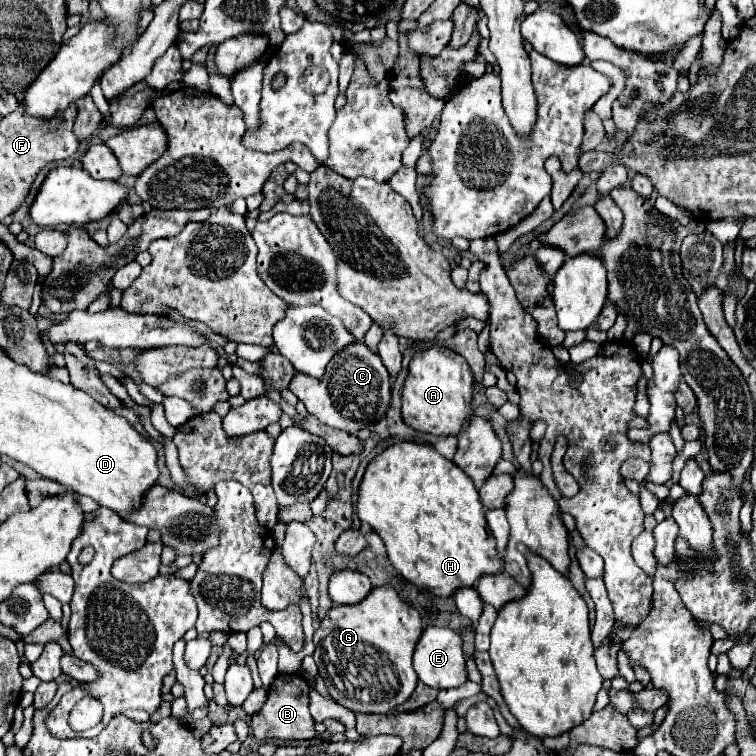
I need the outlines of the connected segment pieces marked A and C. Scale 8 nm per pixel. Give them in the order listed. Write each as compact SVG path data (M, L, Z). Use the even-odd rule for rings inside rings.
M437 344L421 350L409 362L409 374L401 390L403 422L419 432L429 432L435 436L455 436L459 434L461 424L471 416L471 390L473 374L463 356Z
M359 340L333 356L321 378L295 372L291 392L305 404L307 412L315 414L315 418L319 418L323 424L355 434L357 430L379 422L387 414L391 406L391 376L379 354Z

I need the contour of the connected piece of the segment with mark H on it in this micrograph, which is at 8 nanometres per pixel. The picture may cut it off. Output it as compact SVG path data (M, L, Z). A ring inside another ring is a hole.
M397 442L377 454L365 468L359 484L357 516L367 522L385 542L387 556L395 570L411 584L427 590L437 590L435 596L451 596L455 592L455 602L459 612L477 622L481 616L481 596L473 588L473 582L483 574L495 574L501 568L501 558L495 550L495 538L485 522L485 512L479 502L479 492L471 478L459 470L451 460L441 456L429 444L417 442Z

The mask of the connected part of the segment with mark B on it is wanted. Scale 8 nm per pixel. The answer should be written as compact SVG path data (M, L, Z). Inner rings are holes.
M301 672L295 674L279 674L269 688L269 698L265 706L253 714L251 728L257 740L279 738L279 740L313 740L315 738L315 722L309 714L309 692L311 686L305 682Z

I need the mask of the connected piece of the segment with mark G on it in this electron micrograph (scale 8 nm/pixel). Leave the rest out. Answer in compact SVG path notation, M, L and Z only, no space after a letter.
M337 568L331 572L329 596L333 604L341 606L333 606L315 630L313 660L337 704L353 712L387 714L401 706L417 686L411 656L423 626L419 612L403 602L391 584L371 588L371 580L359 570Z

